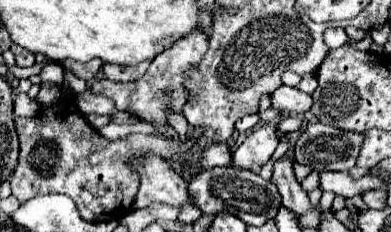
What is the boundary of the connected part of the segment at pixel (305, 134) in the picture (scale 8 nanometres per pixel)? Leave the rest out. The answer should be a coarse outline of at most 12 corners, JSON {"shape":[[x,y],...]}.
{"shape":[[309,124],[295,162],[313,170],[349,170],[363,134]]}

